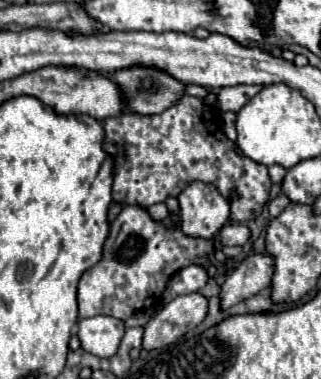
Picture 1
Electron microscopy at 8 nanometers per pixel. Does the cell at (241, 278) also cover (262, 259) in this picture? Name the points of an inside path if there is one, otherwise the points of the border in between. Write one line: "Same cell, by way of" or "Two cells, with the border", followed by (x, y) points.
Same cell, by way of (246, 263)

